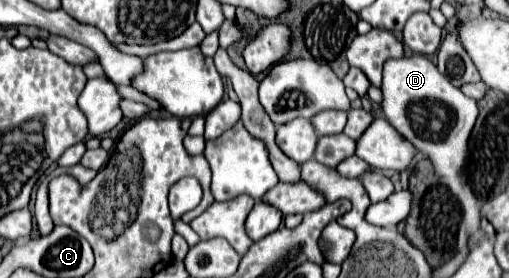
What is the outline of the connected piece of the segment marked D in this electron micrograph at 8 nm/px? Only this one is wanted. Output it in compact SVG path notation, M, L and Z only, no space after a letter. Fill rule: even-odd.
M404 55L384 63L382 111L396 131L426 153L438 175L456 173L468 157L468 137L478 117L478 105L454 87L426 55Z

